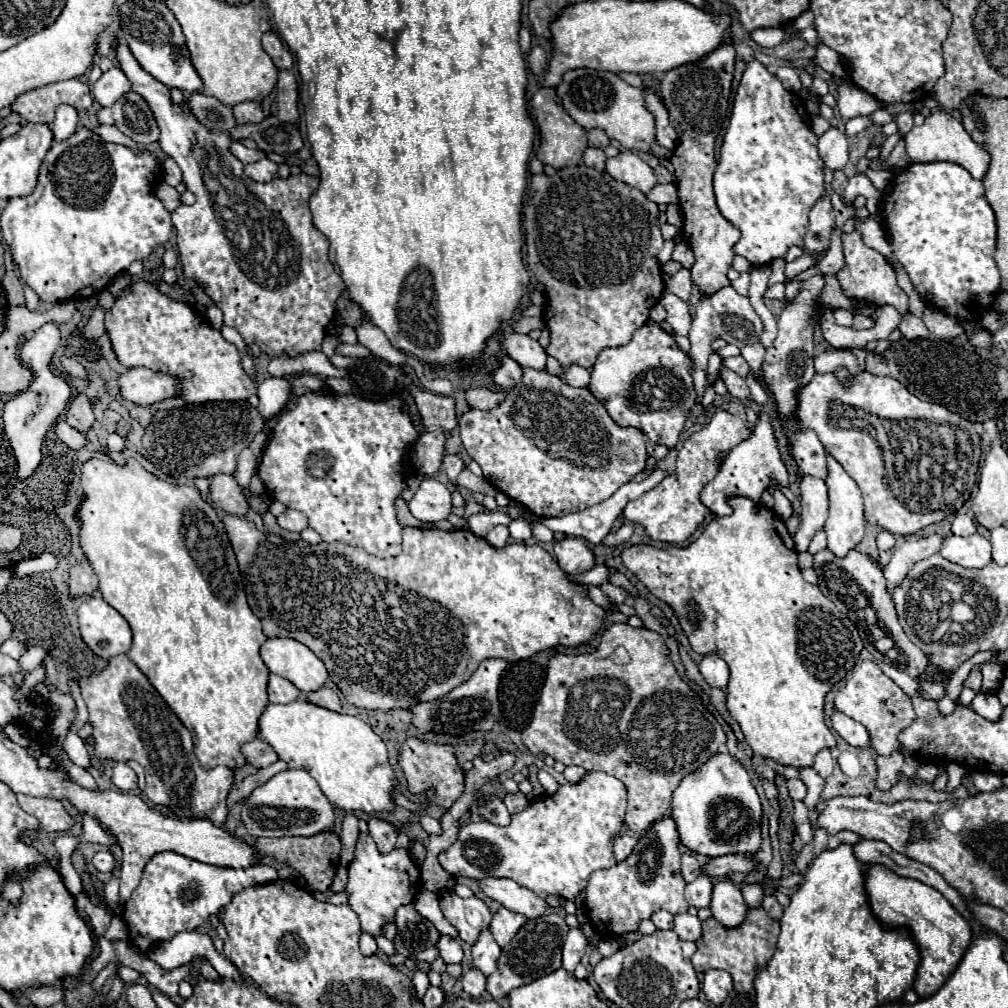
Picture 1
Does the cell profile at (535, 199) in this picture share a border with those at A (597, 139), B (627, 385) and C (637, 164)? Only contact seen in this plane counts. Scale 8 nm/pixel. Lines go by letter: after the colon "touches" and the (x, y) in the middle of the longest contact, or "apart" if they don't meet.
A: apart
B: touches (617, 346)
C: touches (625, 183)

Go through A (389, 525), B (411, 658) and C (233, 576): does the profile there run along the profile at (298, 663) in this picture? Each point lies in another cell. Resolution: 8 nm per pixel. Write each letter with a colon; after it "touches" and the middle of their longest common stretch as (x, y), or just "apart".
A: apart
B: touches (306, 647)
C: touches (262, 658)

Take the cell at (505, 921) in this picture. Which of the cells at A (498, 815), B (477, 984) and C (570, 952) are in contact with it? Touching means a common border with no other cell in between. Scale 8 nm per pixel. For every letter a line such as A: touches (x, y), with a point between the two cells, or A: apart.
A: apart
B: apart
C: apart

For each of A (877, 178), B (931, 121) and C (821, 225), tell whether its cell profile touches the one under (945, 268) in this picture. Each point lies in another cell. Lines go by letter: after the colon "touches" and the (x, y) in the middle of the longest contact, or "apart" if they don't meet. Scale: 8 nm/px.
A: touches (891, 183)
B: touches (952, 163)
C: apart

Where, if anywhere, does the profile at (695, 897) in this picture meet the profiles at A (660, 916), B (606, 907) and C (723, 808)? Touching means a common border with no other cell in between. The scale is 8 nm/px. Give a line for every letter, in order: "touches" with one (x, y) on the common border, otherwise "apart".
A: apart
B: touches (684, 896)
C: apart

